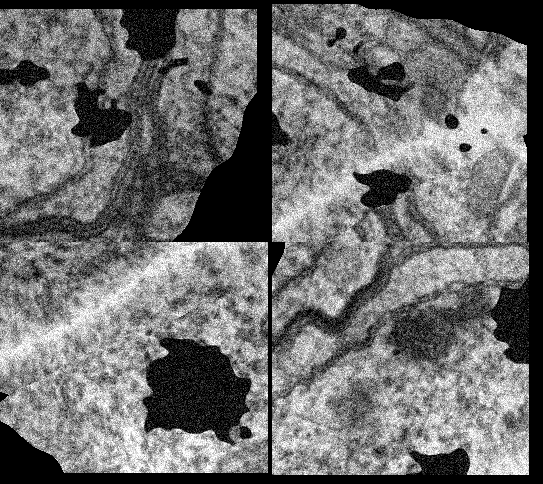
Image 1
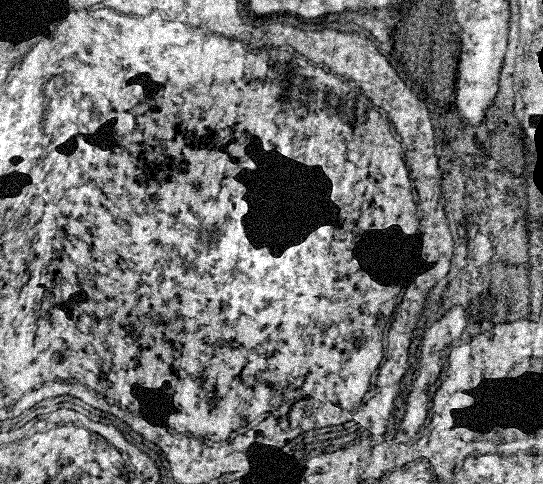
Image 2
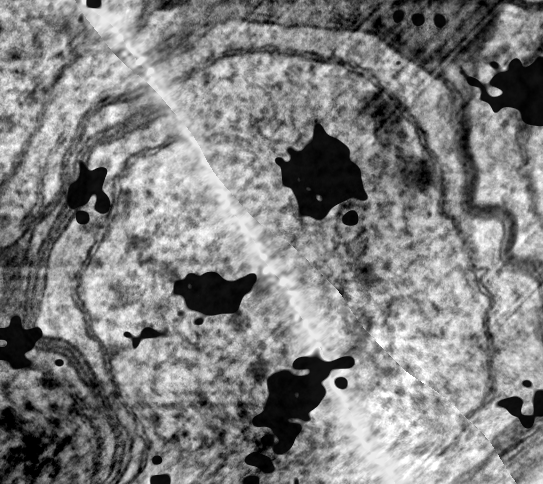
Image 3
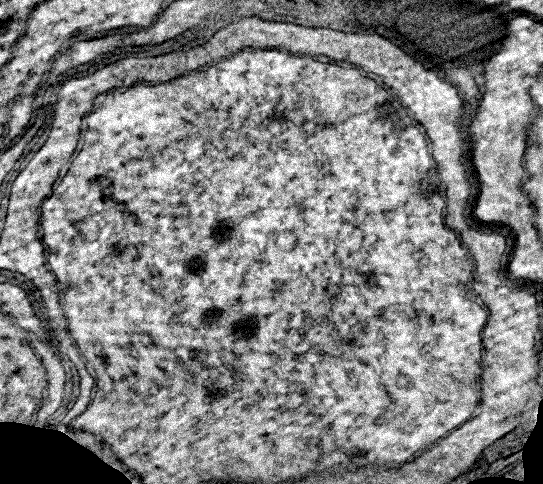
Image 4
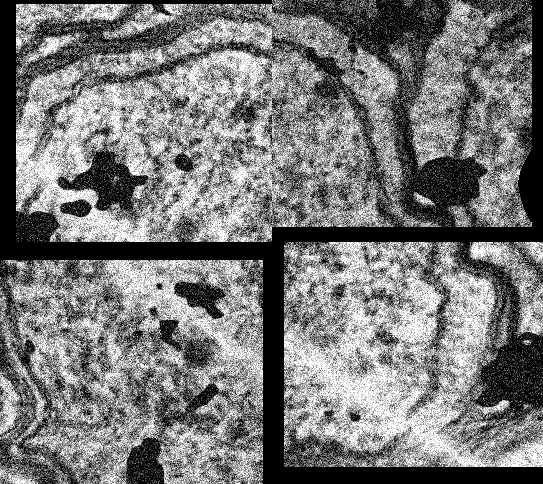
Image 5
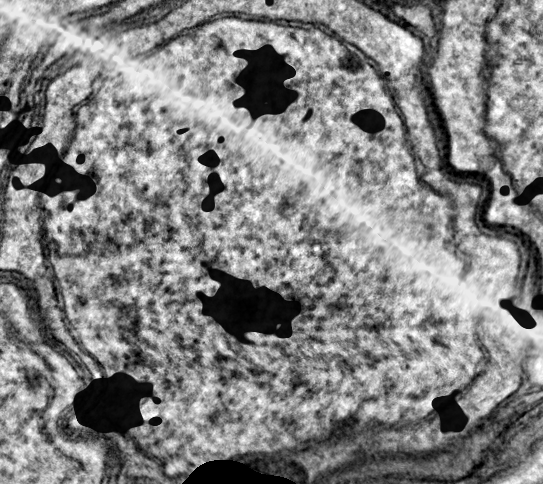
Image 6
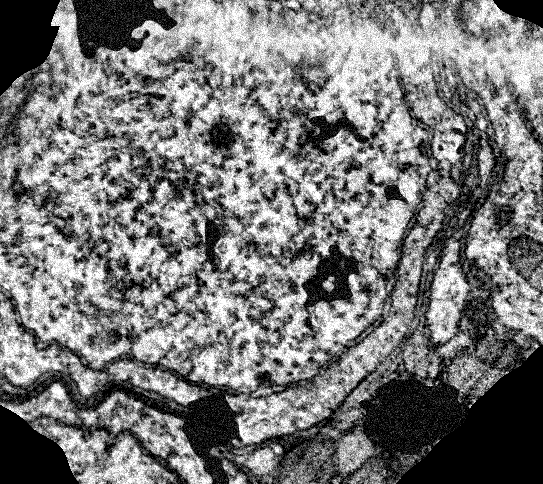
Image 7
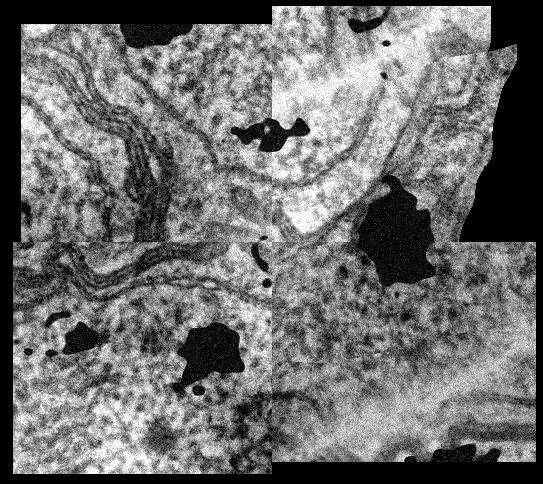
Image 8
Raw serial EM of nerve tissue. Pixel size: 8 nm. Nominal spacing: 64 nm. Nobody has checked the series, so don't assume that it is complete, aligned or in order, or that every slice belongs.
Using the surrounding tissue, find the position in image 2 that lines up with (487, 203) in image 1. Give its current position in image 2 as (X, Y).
(484, 442)

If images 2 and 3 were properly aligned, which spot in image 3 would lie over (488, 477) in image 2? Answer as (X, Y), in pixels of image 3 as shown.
(44, 45)

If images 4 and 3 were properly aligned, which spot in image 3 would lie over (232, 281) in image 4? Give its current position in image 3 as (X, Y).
(278, 332)

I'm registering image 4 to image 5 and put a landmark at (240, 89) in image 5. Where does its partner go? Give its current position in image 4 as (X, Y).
(274, 91)

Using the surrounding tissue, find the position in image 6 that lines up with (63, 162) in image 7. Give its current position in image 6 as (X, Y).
(336, 369)

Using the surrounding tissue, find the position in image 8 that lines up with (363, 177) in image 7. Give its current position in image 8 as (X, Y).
(45, 223)

